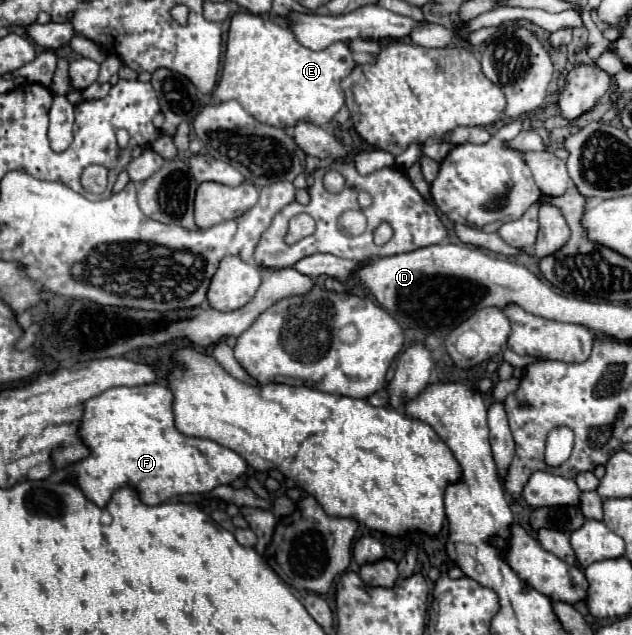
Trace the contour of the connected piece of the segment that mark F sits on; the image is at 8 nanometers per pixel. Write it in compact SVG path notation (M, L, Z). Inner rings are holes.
M149 383L141 387L113 387L85 403L85 415L79 435L91 449L91 457L75 465L69 479L79 485L79 489L83 491L83 495L87 495L87 499L91 499L99 507L105 507L117 487L135 485L143 503L159 505L177 495L209 493L215 487L229 485L247 473L247 463L235 451L221 447L211 439L183 435L175 427L173 399L175 397L169 387L159 383Z

